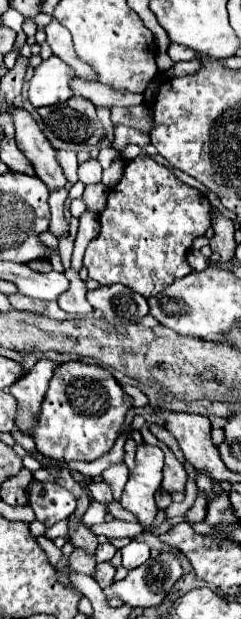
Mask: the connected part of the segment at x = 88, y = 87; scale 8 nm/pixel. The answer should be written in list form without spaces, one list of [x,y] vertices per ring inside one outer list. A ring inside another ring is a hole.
[[[73,77],[71,81],[73,95],[81,95],[95,103],[95,107],[113,107],[113,105],[139,105],[145,101],[143,95],[131,91],[113,91],[113,87],[105,87],[99,81],[85,81],[81,77]]]

